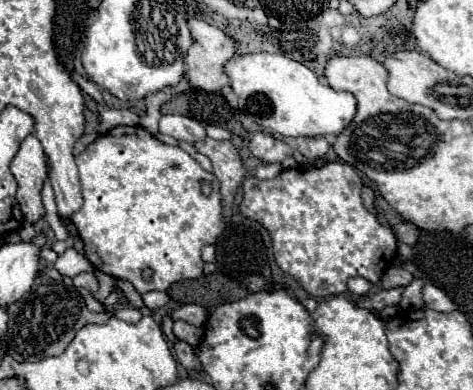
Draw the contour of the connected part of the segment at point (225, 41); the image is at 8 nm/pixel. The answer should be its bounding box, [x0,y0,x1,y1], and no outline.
[185,17,237,93]

